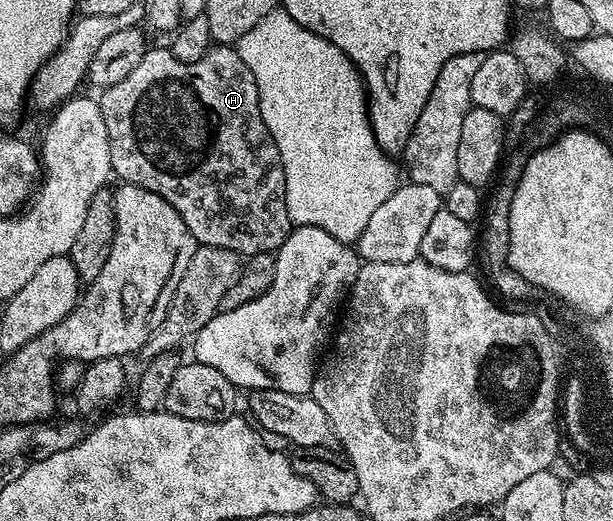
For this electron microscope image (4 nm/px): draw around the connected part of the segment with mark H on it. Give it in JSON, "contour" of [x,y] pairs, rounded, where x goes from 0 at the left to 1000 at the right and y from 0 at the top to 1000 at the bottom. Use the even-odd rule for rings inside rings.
{"contour":[[[347,88],[341,92],[336,106],[323,111],[323,119],[315,123],[290,119],[290,111],[284,111],[284,104],[272,90],[243,90],[232,119],[225,119],[225,127],[219,127],[219,134],[212,134],[212,142],[206,142],[206,150],[199,150],[199,157],[186,157],[186,165],[168,171],[162,179],[160,198],[163,225],[173,234],[173,257],[179,265],[179,311],[184,332],[191,340],[196,336],[194,344],[201,351],[237,361],[271,380],[271,388],[277,388],[277,395],[284,395],[284,403],[290,403],[297,426],[303,426],[303,441],[310,441],[321,470],[388,484],[398,495],[409,495],[429,484],[449,488],[457,482],[463,459],[470,455],[470,447],[480,436],[473,411],[467,403],[463,321],[460,303],[454,296],[454,280],[447,280],[447,273],[437,261],[434,234],[427,234],[427,211],[421,196],[421,165],[414,157],[414,142],[408,142],[401,119],[395,119],[383,90]]]}

